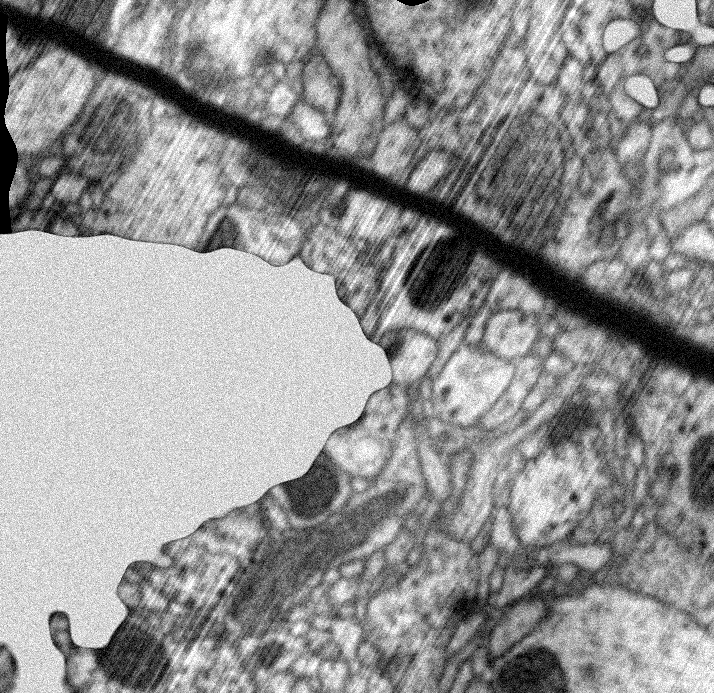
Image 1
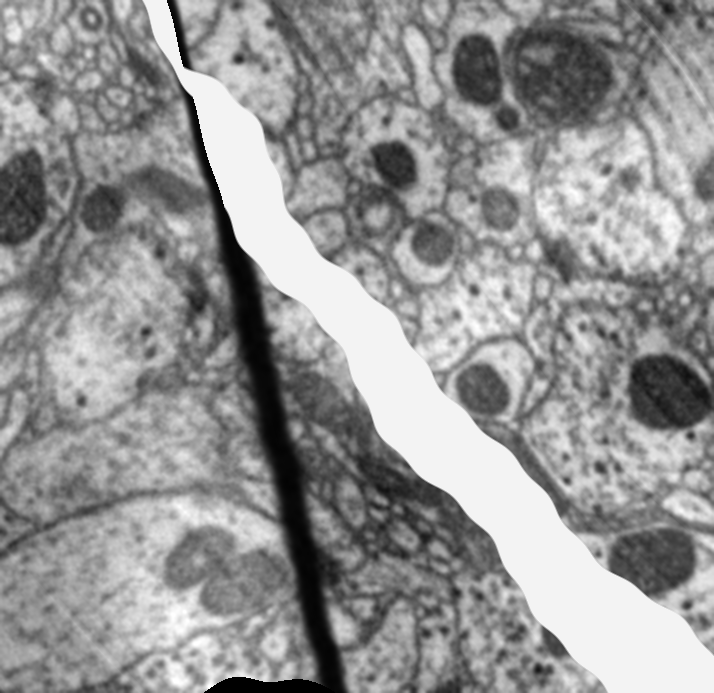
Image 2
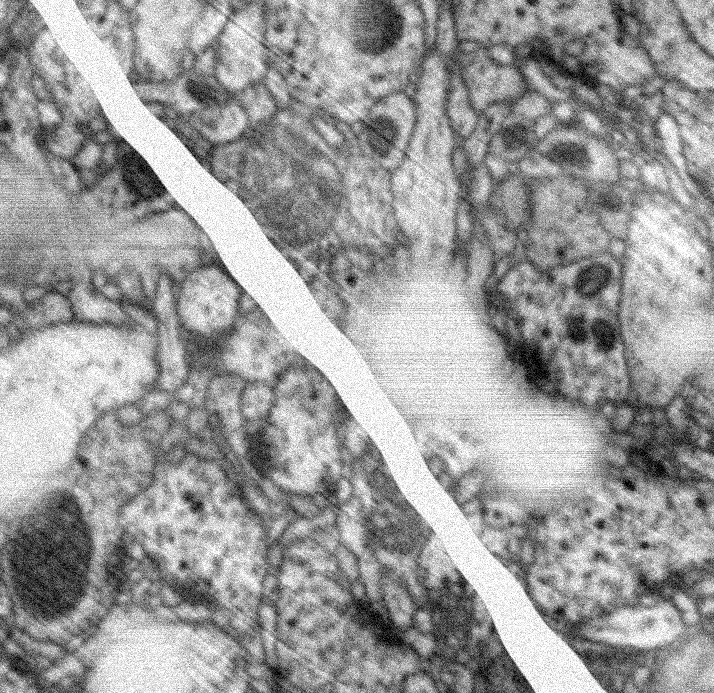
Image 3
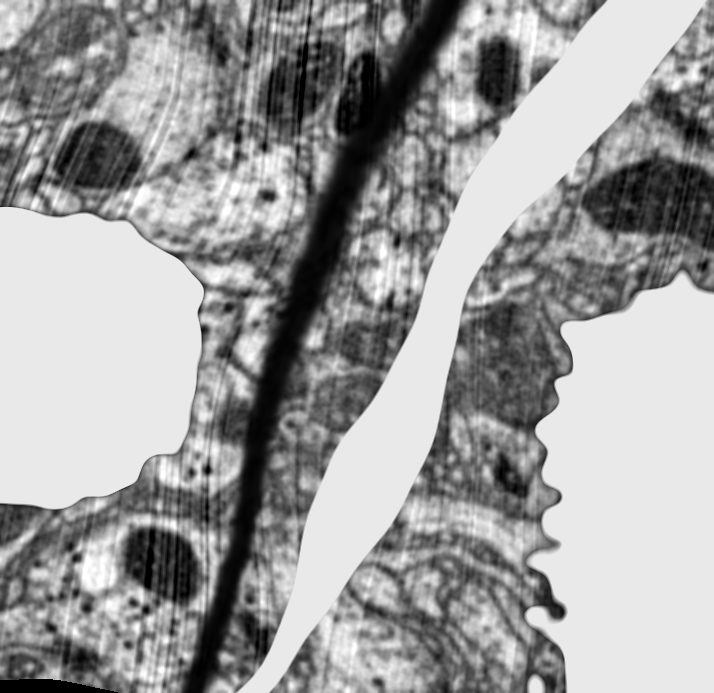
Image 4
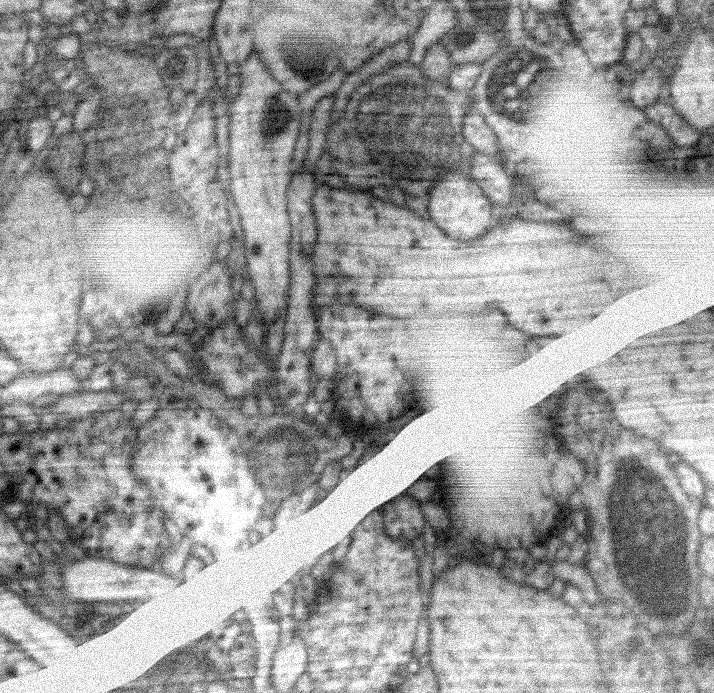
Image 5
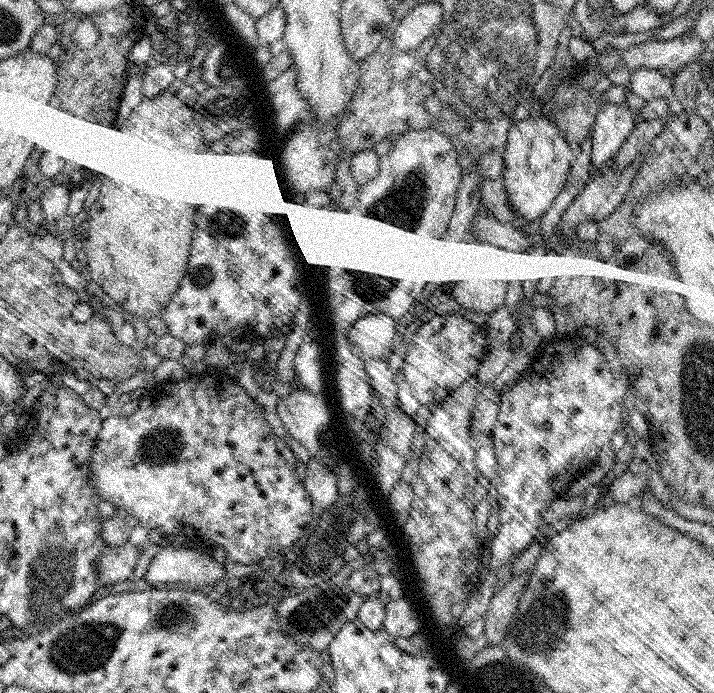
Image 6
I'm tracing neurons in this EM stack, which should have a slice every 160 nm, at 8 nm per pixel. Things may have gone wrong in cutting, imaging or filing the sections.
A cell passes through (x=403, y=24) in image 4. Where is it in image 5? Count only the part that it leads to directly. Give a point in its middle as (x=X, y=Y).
(x=297, y=53)

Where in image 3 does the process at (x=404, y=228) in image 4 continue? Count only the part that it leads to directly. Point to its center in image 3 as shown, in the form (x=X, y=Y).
(x=256, y=398)

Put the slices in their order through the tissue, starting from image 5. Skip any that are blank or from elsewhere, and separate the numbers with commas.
5, 3, 6, 1, 2, 4

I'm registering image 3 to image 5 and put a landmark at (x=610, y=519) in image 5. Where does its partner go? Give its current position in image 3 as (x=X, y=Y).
(x=88, y=555)

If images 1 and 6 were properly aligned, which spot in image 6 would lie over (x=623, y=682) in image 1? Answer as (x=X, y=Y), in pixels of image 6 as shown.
(x=640, y=617)

